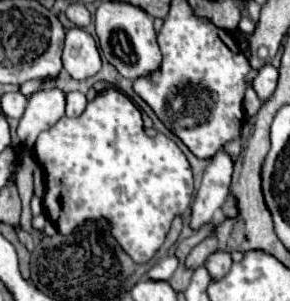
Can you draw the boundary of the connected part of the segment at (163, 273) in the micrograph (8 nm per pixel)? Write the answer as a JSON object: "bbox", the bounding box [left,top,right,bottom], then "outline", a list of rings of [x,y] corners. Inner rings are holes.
{"bbox":[149,255,179,281],"outline":[[[167,255],[167,257],[163,257],[163,259],[149,271],[149,277],[151,277],[151,279],[165,279],[165,281],[169,281],[171,275],[175,273],[177,265],[179,265],[179,259],[177,259],[175,255]]]}

